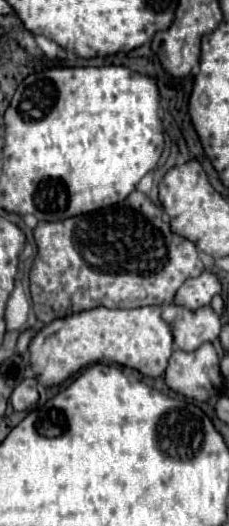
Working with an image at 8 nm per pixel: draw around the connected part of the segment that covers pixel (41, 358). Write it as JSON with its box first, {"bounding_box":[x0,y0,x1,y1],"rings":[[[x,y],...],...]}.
{"bounding_box":[29,305,173,387],"rings":[[[157,305],[137,309],[95,307],[71,317],[55,319],[53,323],[45,325],[29,345],[31,369],[37,381],[45,387],[59,385],[79,369],[99,361],[131,367],[147,377],[159,377],[165,373],[171,351],[173,335],[169,325],[161,319],[161,307]]]}

